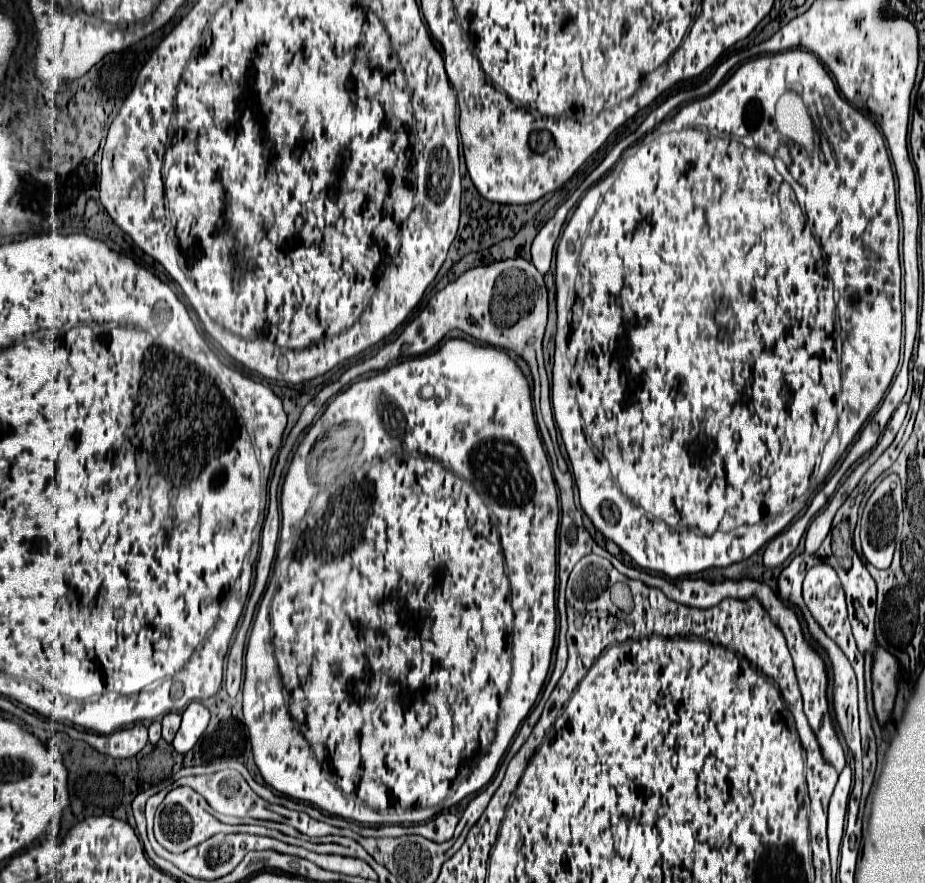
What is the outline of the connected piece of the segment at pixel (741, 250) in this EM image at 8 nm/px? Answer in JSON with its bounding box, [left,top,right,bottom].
[551,48,903,578]

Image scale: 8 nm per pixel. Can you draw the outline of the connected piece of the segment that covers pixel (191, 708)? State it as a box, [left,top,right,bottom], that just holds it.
[173,702,209,754]

